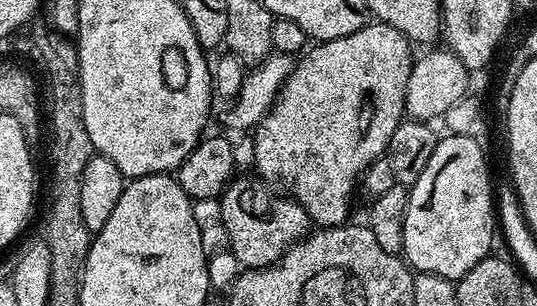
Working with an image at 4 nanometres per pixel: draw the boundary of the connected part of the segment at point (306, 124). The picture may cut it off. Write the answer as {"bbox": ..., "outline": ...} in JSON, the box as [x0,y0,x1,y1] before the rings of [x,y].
{"bbox":[252,20,414,227],"outline":[[[375,20],[369,21],[368,25],[363,26],[358,32],[350,32],[350,36],[342,36],[338,40],[313,45],[293,65],[292,74],[284,82],[280,95],[276,98],[276,103],[272,105],[270,112],[263,118],[259,126],[255,127],[254,135],[256,134],[256,139],[252,142],[252,158],[256,161],[257,172],[260,173],[259,181],[273,191],[293,198],[308,213],[309,219],[317,227],[345,225],[349,221],[348,213],[352,210],[352,193],[358,190],[358,183],[363,179],[369,166],[385,157],[390,144],[390,136],[394,136],[394,128],[398,128],[398,124],[405,117],[406,84],[410,80],[410,72],[414,61],[412,50],[414,50],[413,43],[408,41],[405,34],[398,32],[398,28],[390,28],[390,24]]]}

